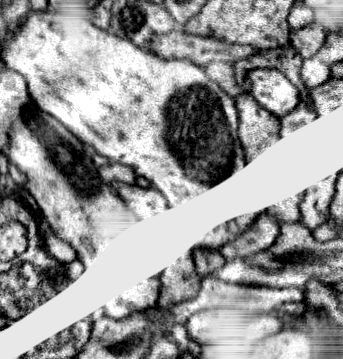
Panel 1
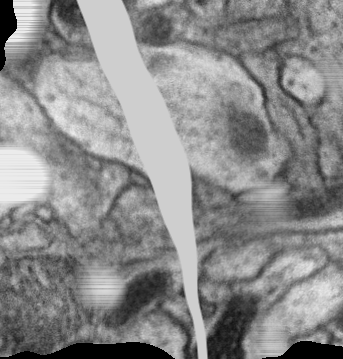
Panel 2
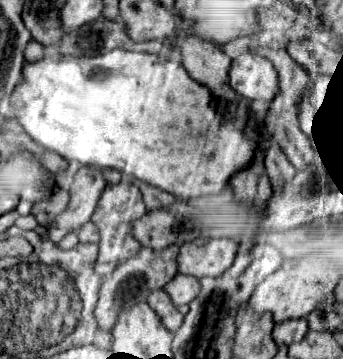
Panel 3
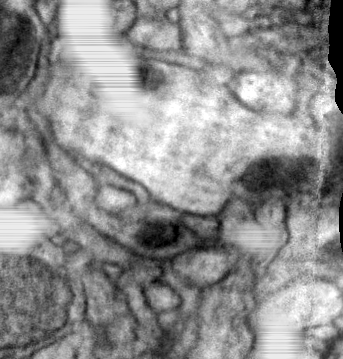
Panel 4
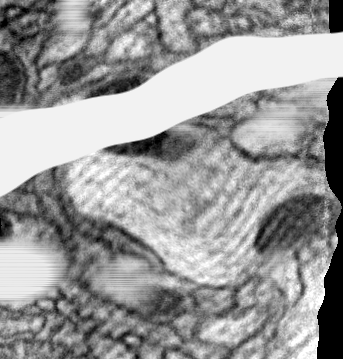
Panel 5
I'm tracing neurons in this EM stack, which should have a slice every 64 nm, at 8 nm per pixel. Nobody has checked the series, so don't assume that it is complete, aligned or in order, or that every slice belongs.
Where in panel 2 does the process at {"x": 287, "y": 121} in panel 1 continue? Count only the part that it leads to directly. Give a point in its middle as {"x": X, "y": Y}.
{"x": 332, "y": 165}

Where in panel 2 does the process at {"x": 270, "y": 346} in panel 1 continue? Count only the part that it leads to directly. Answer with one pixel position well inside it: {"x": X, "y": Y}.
{"x": 309, "y": 306}

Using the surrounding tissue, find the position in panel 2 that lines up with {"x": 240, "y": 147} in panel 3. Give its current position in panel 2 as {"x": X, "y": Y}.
{"x": 291, "y": 147}

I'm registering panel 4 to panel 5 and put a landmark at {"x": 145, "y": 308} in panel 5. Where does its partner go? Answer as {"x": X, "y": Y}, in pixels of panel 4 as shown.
{"x": 128, "y": 240}

